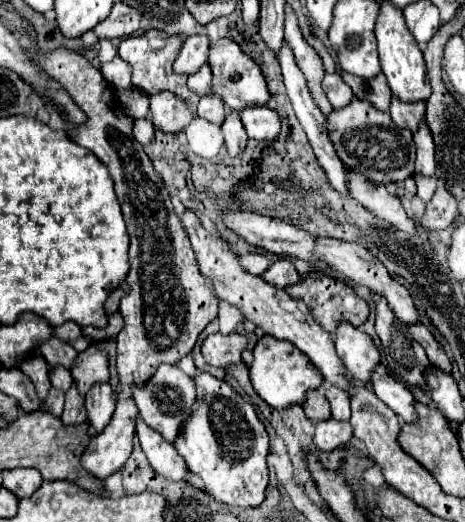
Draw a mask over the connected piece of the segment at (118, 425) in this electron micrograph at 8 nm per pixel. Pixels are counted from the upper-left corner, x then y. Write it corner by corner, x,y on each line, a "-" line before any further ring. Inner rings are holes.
29,50
29,58
85,112
87,120
83,124
73,124
61,110
59,116
71,130
71,140
91,150
103,164
107,164
131,238
131,270
127,274
129,292
119,304
119,312
125,320
125,326
117,336
117,372
121,382
121,390
117,394
119,402
109,426
91,438
81,456
81,466
99,480
105,480
123,468
133,450
133,416
137,416
137,406
131,400
131,386
141,386
161,362
175,364
179,358
191,352
201,330
217,316
217,300
205,286
191,242
173,212
163,180
153,170
143,146
131,136
133,118
123,112
117,92
85,56
73,50

